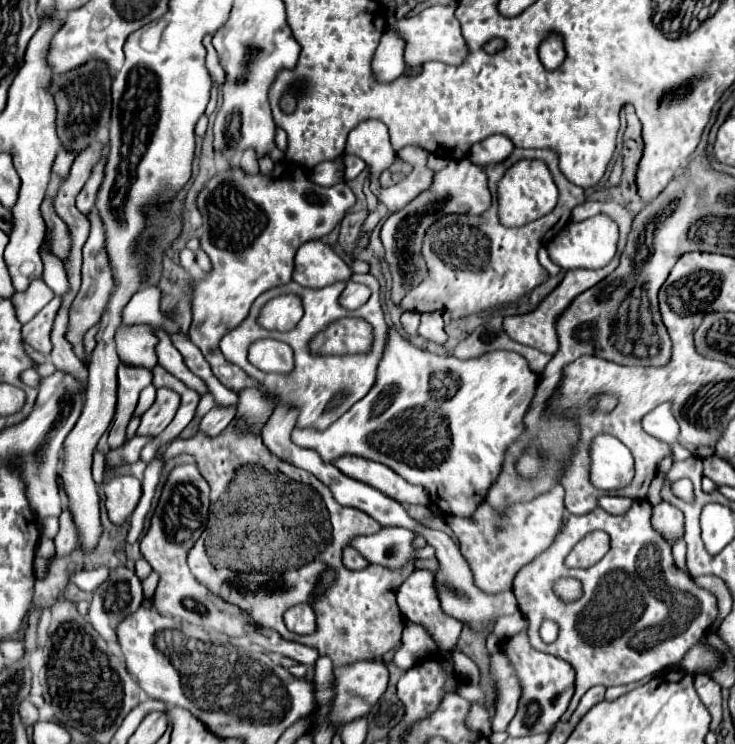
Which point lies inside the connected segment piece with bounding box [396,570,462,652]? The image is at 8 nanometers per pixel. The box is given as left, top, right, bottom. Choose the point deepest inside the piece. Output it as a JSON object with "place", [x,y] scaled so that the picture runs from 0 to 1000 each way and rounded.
{"place":[567,805]}

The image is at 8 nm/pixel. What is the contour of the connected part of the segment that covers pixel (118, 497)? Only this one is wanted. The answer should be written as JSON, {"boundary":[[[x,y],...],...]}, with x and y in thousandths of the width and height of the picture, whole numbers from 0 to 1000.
{"boundary":[[[180,640],[156,641],[139,653],[139,664],[150,702],[166,707],[177,699],[182,683],[188,680],[188,672],[193,667],[193,651]]]}

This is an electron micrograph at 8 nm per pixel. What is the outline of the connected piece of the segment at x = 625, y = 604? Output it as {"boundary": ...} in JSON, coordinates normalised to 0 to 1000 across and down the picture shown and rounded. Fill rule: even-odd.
{"boundary":[[[882,675],[863,677],[849,694],[833,694],[819,683],[811,683],[797,694],[776,694],[754,731],[705,769],[699,798],[710,825],[721,836],[718,855],[724,871],[770,887],[784,903],[784,930],[762,965],[765,970],[776,968],[789,938],[805,922],[819,919],[827,925],[868,917],[895,906],[895,901],[922,892],[933,882],[933,874],[961,855],[977,828],[977,806],[971,798],[955,793],[939,772],[917,758],[914,734],[887,710]],[[808,712],[822,712],[830,720],[827,745],[797,766],[773,763],[767,750],[786,726]],[[767,774],[792,782],[795,798],[786,806],[767,809],[754,798],[754,782]],[[890,780],[895,785],[895,798],[890,796]],[[737,833],[762,839],[756,863],[737,863],[732,852]],[[876,868],[879,876],[871,874]]]}

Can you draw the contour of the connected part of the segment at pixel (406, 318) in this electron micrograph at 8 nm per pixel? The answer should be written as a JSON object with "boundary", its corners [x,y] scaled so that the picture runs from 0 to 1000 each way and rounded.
{"boundary":[[[550,419],[544,425],[544,433],[550,438],[550,444],[558,449],[558,452],[566,452],[569,449],[569,435],[571,435],[571,422],[569,419]]]}

